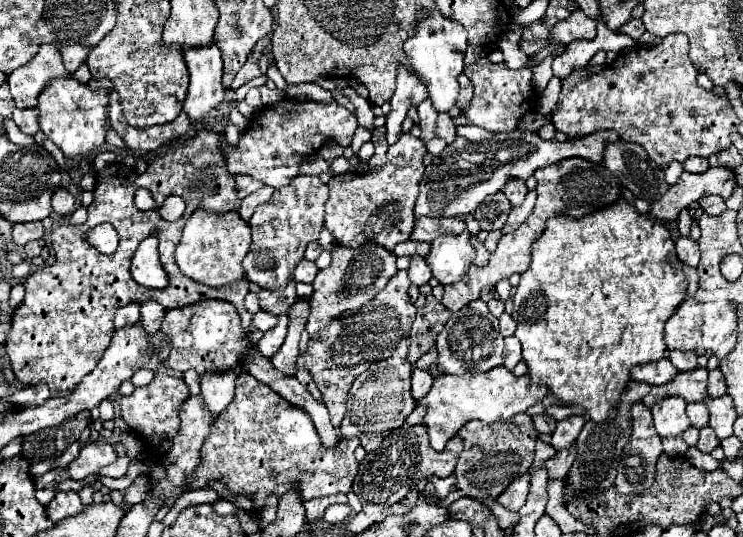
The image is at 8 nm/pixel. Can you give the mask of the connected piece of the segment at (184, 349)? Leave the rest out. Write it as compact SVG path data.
M202 300L184 308L166 310L162 332L172 340L170 358L164 362L166 368L176 372L186 372L190 368L204 372L222 372L238 364L238 354L250 344L240 326L240 316L230 302L222 300Z

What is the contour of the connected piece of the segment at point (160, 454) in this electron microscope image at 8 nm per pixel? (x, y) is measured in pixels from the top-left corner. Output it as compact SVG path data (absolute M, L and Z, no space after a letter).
M158 372L148 386L136 388L130 396L124 396L120 400L120 410L122 410L124 422L128 424L130 430L138 432L138 436L142 438L144 448L146 448L144 454L152 462L162 462L166 458L166 454L172 450L172 440L180 430L180 416L178 416L180 404L188 398L190 398L190 390L182 378Z

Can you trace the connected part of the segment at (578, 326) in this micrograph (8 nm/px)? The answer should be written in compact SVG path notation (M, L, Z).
M624 198L618 200L618 202L614 202L614 206L606 206L602 210L596 210L594 214L586 214L582 218L572 218L568 214L560 214L560 216L550 218L546 222L544 234L532 244L530 266L528 266L528 270L524 274L520 274L520 284L516 288L514 312L512 312L512 318L518 322L516 338L522 344L522 358L528 364L530 380L534 384L546 384L550 388L550 392L554 396L558 396L560 400L564 400L564 402L580 404L580 406L586 404L586 416L590 420L594 420L594 422L610 418L616 412L616 408L618 408L622 390L630 382L630 368L636 366L636 364L646 364L646 362L660 360L664 356L664 352L666 352L664 322L682 304L682 300L686 296L686 286L688 286L688 280L686 280L686 276L682 272L682 266L678 262L678 256L676 256L676 250L674 250L674 240L672 240L672 234L670 234L668 226L662 220L644 218Z

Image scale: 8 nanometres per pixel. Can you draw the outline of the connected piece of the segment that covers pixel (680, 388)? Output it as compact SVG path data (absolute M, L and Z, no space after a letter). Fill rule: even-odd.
M694 368L690 372L680 372L670 382L666 382L666 394L660 394L658 398L682 396L688 402L698 402L708 396L706 384L708 384L708 370L706 368Z

